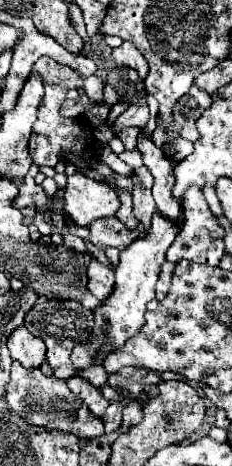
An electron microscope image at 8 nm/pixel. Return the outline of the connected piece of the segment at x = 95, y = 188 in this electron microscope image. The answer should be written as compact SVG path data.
M81 172L69 176L65 188L65 212L75 220L75 224L87 226L97 218L113 216L119 206L117 190L111 184L89 178Z

